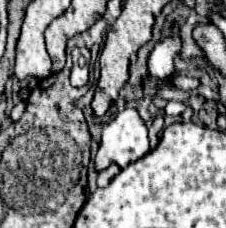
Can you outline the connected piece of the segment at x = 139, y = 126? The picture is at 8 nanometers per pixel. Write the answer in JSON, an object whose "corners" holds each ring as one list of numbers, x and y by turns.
{"corners":[[135,109,121,111,105,129,95,157,97,171,117,163,121,169,149,153,147,127]]}

